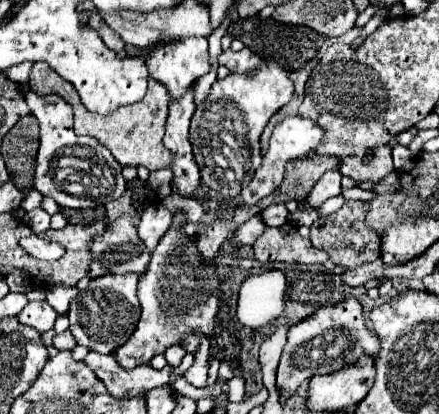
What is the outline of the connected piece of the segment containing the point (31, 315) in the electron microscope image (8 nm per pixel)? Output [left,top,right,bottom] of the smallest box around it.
[16,302,58,334]

